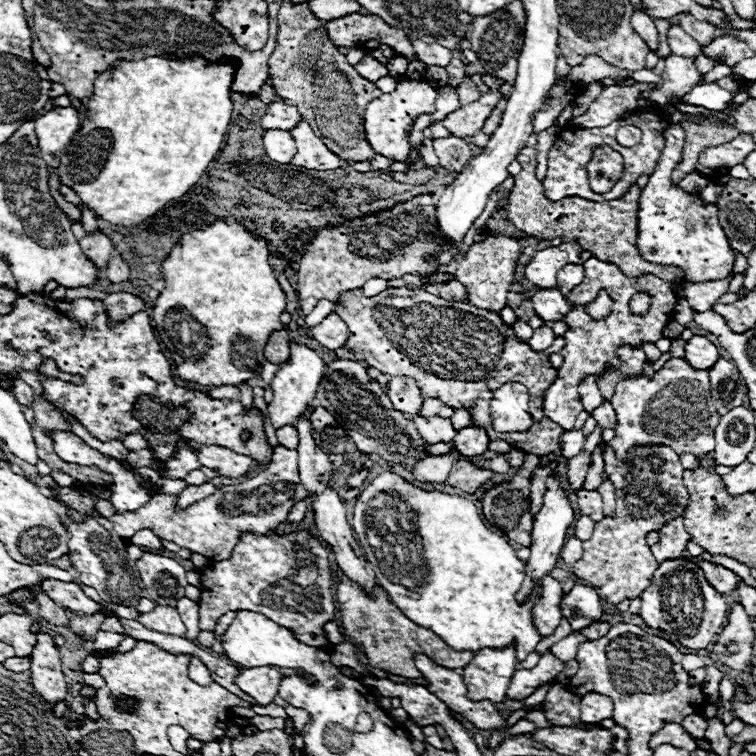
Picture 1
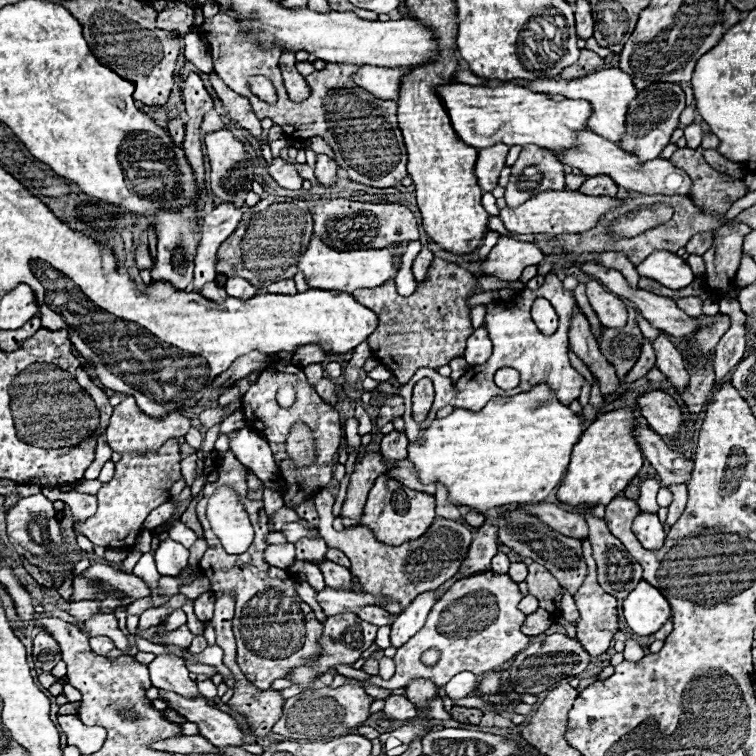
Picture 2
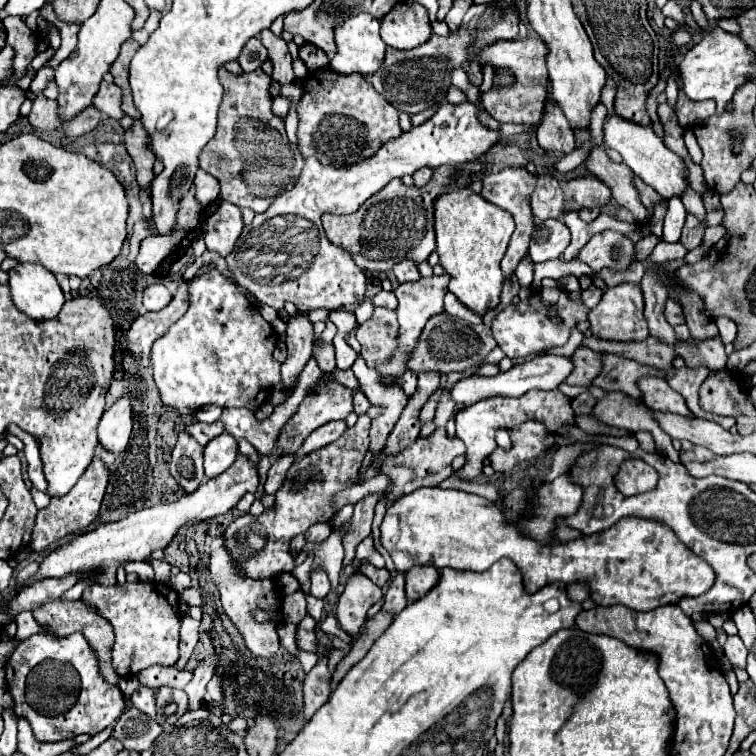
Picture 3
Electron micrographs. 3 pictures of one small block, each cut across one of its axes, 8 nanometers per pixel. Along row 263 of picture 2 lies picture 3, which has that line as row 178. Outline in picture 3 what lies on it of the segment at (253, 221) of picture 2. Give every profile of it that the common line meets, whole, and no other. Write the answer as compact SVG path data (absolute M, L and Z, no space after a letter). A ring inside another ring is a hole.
M224 66L218 72L224 86L224 98L218 112L216 136L206 144L200 154L200 168L216 176L220 182L220 196L240 208L252 208L254 212L266 212L276 196L294 188L304 158L298 154L296 144L290 144L284 120L272 114L272 78L264 70L250 74L232 74ZM254 118L256 122L242 122Z

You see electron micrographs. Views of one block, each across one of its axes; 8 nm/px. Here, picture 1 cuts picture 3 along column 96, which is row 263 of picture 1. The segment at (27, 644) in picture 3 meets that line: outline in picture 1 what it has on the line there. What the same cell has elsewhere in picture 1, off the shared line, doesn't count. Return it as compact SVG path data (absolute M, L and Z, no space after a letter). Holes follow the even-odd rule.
M670 124L664 132L666 146L658 162L656 172L648 180L640 196L638 210L638 246L640 254L654 262L666 266L678 266L684 270L684 278L692 282L702 280L724 280L734 266L734 250L728 246L728 238L718 222L718 208L714 204L704 204L698 194L690 194L672 186L670 174L680 162L684 146L684 130Z

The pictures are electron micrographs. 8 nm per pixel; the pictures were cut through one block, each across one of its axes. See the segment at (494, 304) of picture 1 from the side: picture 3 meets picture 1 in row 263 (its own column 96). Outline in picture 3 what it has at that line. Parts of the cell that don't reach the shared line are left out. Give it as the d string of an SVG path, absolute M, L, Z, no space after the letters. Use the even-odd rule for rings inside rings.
M94 458L92 464L88 466L88 470L82 474L82 478L76 482L76 486L66 496L54 496L50 500L50 504L38 512L36 526L32 530L30 548L34 552L44 552L54 542L62 540L64 536L84 532L88 528L88 524L92 524L98 518L98 510L100 510L100 504L104 498L106 484L108 484L108 468L104 466L104 462L100 458Z

